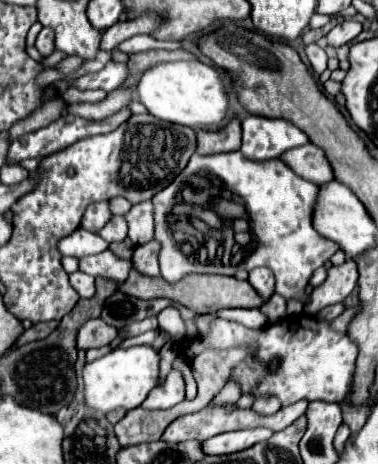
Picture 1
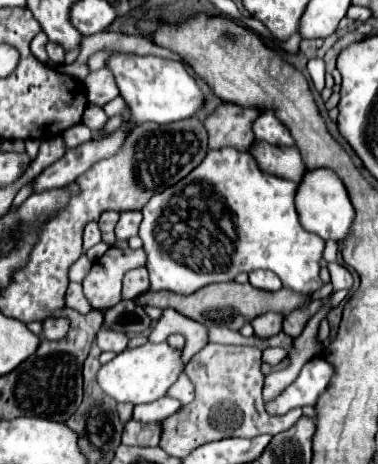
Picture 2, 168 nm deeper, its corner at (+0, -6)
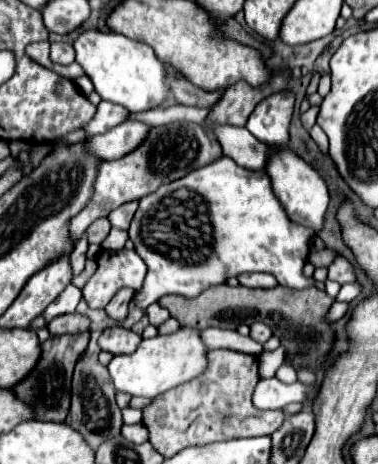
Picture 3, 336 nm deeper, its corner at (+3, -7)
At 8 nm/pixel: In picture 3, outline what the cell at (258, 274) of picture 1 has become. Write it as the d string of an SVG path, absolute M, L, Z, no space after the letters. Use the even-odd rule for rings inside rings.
M243 273L237 277L239 285L243 287L263 287L263 289L271 289L275 287L275 277L267 275L267 273Z

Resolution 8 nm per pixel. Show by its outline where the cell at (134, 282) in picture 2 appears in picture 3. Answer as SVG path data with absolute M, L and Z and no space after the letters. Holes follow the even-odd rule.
M127 289L119 291L119 293L107 303L107 307L105 307L107 315L109 315L111 319L115 319L115 321L123 321L123 319L127 317L127 307L129 307L129 301L131 301L131 299L133 299L131 291L127 291Z

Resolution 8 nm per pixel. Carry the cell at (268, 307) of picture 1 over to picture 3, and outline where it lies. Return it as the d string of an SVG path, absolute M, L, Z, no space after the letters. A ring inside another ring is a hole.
M253 323L249 337L255 339L257 343L265 343L271 337L271 329L265 323Z

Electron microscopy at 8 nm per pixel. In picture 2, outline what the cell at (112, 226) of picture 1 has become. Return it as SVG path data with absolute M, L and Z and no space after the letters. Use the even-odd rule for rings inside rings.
M138 210L122 212L116 224L116 240L128 240L130 236L136 236L140 222L142 222L142 214Z

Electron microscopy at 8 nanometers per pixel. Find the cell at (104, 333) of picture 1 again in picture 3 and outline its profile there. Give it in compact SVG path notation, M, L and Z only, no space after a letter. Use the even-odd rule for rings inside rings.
M109 327L101 333L99 337L99 347L103 351L109 351L113 355L121 355L121 353L133 353L137 349L137 345L141 343L141 335L137 335L131 329L125 327Z

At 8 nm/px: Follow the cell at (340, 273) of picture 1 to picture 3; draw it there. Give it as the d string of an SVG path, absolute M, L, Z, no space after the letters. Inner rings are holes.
M337 255L335 261L329 265L329 279L337 281L337 283L353 283L357 281L357 273L355 267L349 263L349 259L345 259L343 255Z

